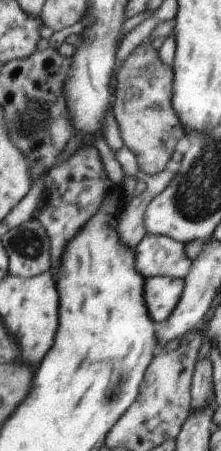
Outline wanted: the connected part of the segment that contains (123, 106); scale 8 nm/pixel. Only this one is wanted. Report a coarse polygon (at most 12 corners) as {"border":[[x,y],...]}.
{"border":[[147,41],[121,66],[115,114],[149,176],[187,136],[173,69]]}

